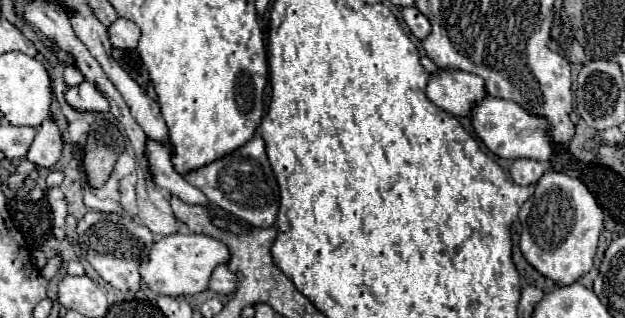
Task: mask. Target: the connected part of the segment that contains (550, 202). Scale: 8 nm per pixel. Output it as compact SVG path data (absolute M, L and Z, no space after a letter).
M545 172L533 196L521 206L521 252L527 262L557 284L573 284L593 268L605 214L587 186L563 172Z

